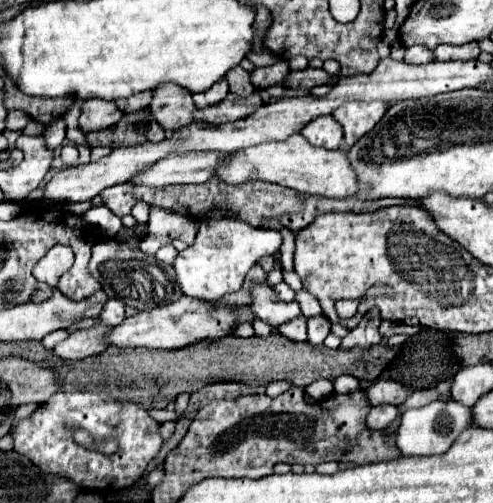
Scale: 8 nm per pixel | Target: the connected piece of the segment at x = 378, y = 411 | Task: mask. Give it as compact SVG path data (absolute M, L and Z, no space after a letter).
M376 405L368 413L368 427L382 431L396 419L396 415L398 415L398 409L394 405Z

